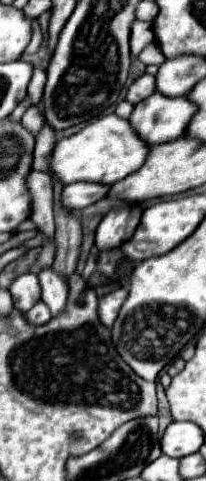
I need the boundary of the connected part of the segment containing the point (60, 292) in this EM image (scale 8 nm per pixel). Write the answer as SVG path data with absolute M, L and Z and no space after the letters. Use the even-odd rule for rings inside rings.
M44 269L40 275L40 287L42 287L42 301L50 307L52 317L60 315L66 309L68 299L68 285L64 283L64 277L60 277L52 269Z

